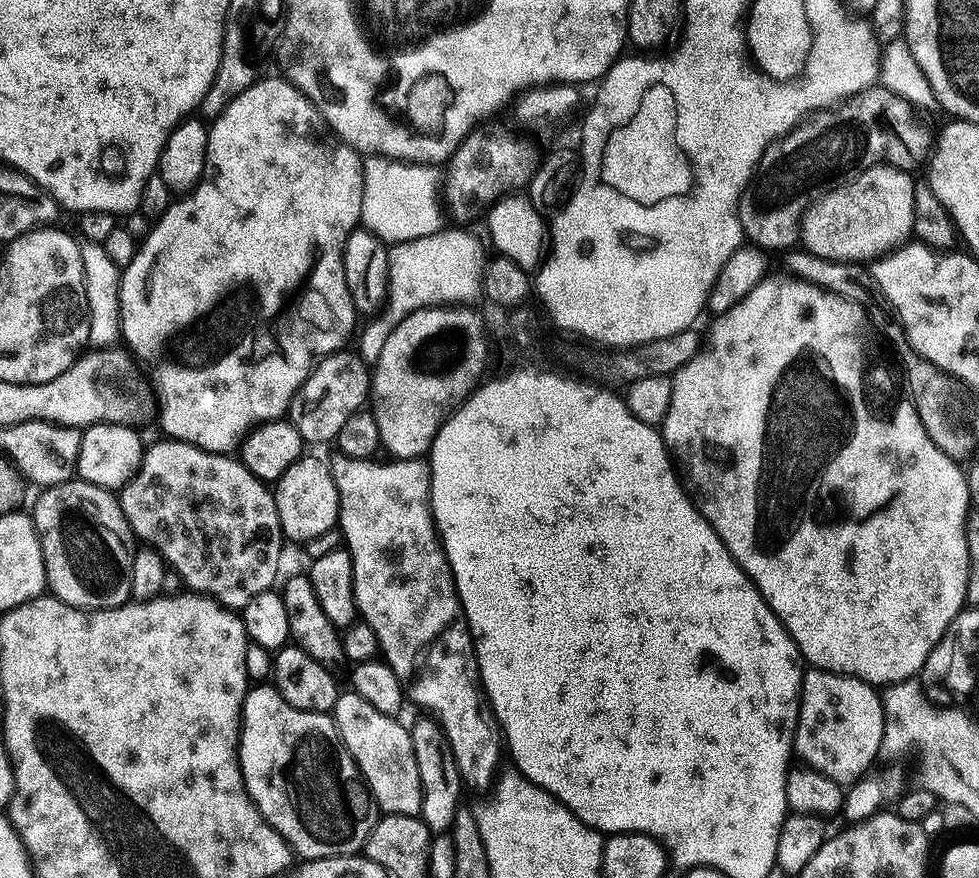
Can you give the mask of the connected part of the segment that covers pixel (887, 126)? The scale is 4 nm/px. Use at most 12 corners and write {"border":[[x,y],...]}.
{"border":[[884,88],[764,151],[740,197],[755,247],[800,240],[792,191],[916,170],[934,132]]}

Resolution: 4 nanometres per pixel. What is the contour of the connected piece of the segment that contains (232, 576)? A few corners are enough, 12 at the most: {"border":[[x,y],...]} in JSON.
{"border":[[149,443],[119,489],[185,589],[242,610],[280,568],[273,489],[232,454]]}

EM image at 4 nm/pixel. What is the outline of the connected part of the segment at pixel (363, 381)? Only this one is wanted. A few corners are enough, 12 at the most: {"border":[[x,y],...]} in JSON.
{"border":[[355,351],[323,357],[286,416],[305,445],[329,444],[370,396]]}

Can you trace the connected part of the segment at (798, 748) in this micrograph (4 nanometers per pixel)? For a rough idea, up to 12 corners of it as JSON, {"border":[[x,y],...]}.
{"border":[[809,667],[794,752],[841,786],[884,747],[873,685]]}

